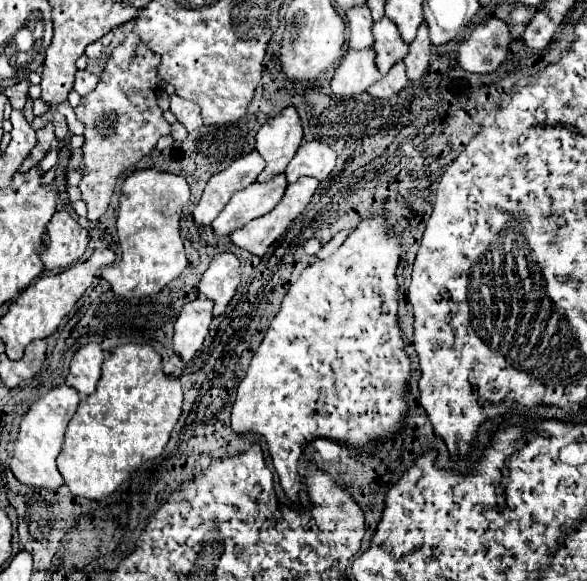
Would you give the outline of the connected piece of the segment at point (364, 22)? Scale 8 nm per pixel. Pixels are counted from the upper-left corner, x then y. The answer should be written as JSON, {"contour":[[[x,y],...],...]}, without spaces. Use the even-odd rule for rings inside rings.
{"contour":[[[367,6],[349,10],[347,22],[349,22],[349,48],[353,50],[373,48],[373,32],[371,32],[373,20]]]}

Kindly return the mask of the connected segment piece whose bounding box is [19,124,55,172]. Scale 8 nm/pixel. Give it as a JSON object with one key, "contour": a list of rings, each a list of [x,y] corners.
{"contour":[[[47,124],[45,128],[37,130],[37,146],[31,150],[31,154],[27,156],[27,160],[21,164],[21,172],[27,172],[31,168],[35,168],[43,156],[49,152],[49,148],[53,146],[53,140],[55,140],[55,134],[53,134],[53,124]]]}

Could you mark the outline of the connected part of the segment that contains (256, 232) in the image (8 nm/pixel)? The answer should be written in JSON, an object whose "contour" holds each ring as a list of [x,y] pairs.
{"contour":[[[307,176],[289,184],[285,196],[269,214],[255,218],[233,232],[233,244],[261,258],[269,250],[269,246],[289,228],[289,224],[305,210],[317,186],[319,180]]]}

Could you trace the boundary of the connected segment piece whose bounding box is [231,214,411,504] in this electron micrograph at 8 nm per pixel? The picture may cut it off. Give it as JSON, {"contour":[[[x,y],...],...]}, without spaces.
{"contour":[[[373,214],[369,218],[365,218],[353,232],[351,236],[327,258],[323,260],[315,260],[313,264],[309,264],[299,280],[295,284],[289,286],[279,312],[275,314],[275,318],[271,320],[267,334],[261,342],[261,346],[257,348],[257,352],[253,354],[251,366],[247,370],[247,376],[241,380],[239,390],[237,390],[237,400],[233,404],[231,410],[231,430],[235,434],[257,434],[263,436],[267,442],[267,450],[271,454],[273,466],[279,474],[281,486],[285,496],[297,504],[299,502],[299,488],[301,488],[301,480],[297,474],[297,464],[299,458],[303,454],[303,446],[307,446],[309,442],[317,440],[317,438],[325,438],[325,440],[333,440],[339,442],[347,448],[357,450],[361,456],[375,456],[377,446],[383,440],[391,440],[399,434],[403,434],[403,430],[407,428],[405,418],[409,414],[411,404],[407,402],[407,396],[411,394],[409,390],[409,378],[411,378],[411,364],[409,364],[409,356],[403,350],[403,330],[399,326],[399,314],[397,314],[397,290],[399,290],[399,282],[397,282],[397,268],[399,268],[399,256],[401,256],[401,242],[399,242],[399,232],[395,228],[387,226],[387,216],[385,214]]]}

